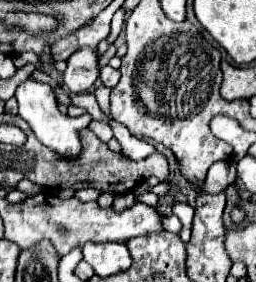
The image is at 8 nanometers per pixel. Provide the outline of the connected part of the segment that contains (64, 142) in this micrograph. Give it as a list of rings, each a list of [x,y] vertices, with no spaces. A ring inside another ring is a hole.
[[[32,77],[24,79],[18,89],[16,89],[16,99],[18,99],[18,107],[20,107],[20,117],[32,127],[32,131],[36,133],[36,137],[52,147],[52,151],[56,151],[58,155],[66,155],[66,157],[76,157],[80,151],[82,151],[82,145],[80,145],[80,139],[78,139],[78,133],[80,129],[88,127],[88,123],[92,121],[92,117],[88,113],[80,115],[80,117],[68,117],[68,115],[62,115],[58,111],[58,103],[56,103],[56,97],[54,97],[54,91],[50,85],[46,83],[40,83]]]

